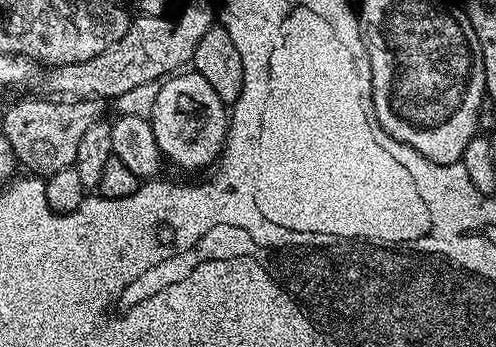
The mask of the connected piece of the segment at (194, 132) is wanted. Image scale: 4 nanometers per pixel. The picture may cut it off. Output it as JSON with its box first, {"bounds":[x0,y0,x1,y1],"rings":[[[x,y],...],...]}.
{"bounds":[153,71,229,169],"rings":[[[181,71],[170,76],[153,97],[154,141],[162,158],[181,169],[205,169],[220,158],[229,133],[226,105],[215,95],[211,83],[196,71]]]}

